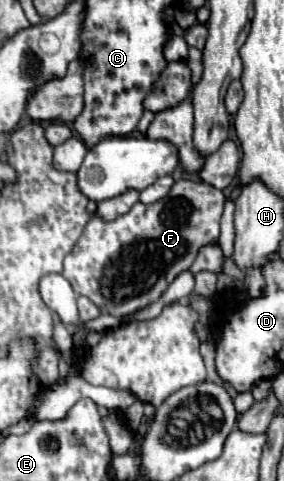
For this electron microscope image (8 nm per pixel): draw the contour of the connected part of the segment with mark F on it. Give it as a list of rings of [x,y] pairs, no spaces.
[[[179,179],[165,199],[159,199],[151,205],[135,203],[133,209],[121,219],[115,221],[101,221],[97,215],[91,217],[87,223],[81,239],[75,243],[73,251],[65,257],[63,263],[63,277],[71,283],[73,291],[91,299],[101,313],[113,317],[127,317],[145,305],[157,301],[167,285],[183,271],[187,271],[203,245],[217,243],[219,239],[219,221],[223,213],[223,191],[189,179]]]

